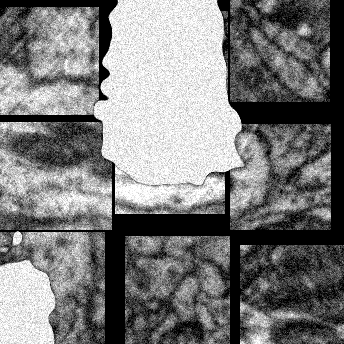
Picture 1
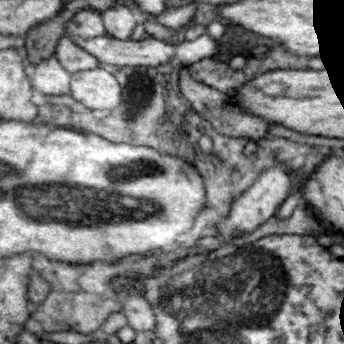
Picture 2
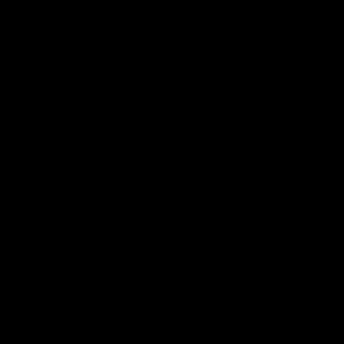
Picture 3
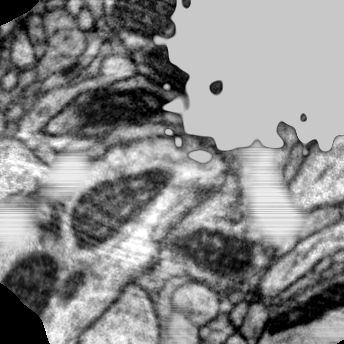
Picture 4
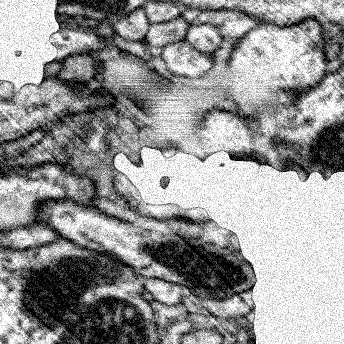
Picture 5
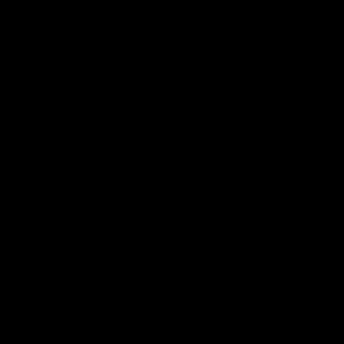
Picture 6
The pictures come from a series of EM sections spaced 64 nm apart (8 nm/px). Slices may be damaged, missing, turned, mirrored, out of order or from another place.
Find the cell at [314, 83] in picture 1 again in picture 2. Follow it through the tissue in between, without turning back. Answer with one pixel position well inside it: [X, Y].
[212, 106]

